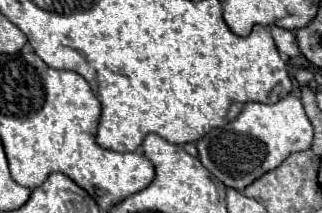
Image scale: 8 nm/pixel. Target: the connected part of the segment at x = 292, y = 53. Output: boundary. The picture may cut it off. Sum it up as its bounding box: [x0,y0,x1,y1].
[271,25,299,57]

